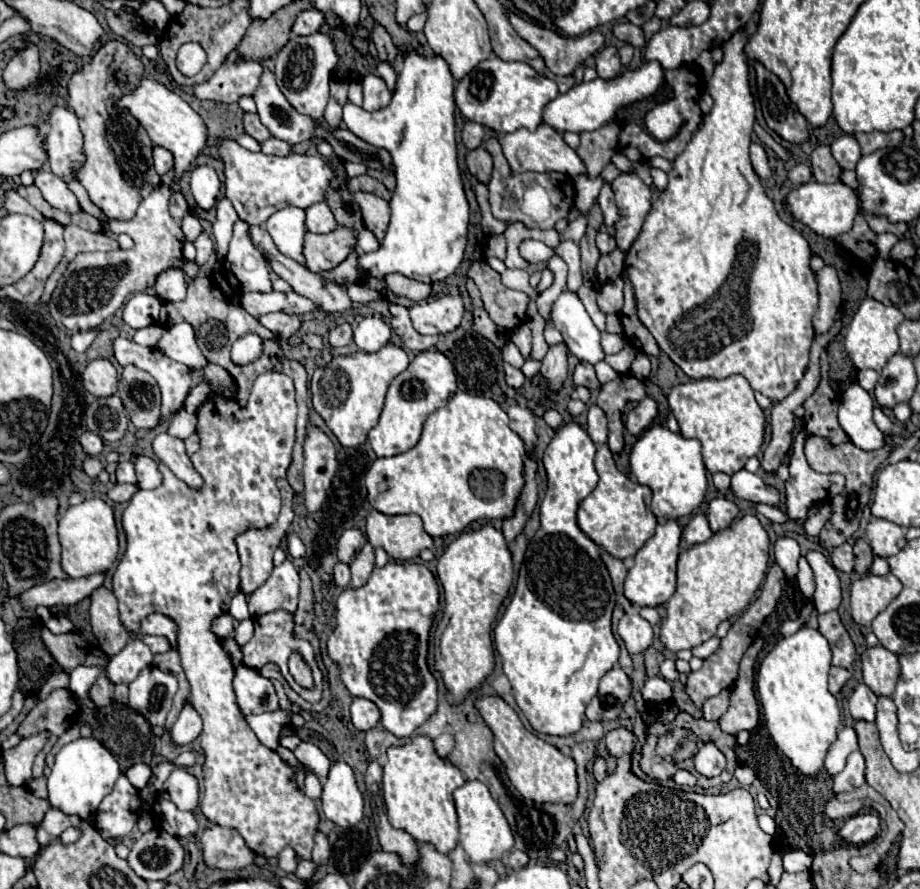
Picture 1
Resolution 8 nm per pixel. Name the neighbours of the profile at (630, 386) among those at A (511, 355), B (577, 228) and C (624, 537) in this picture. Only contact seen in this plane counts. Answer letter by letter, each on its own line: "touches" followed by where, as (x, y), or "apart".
A: apart
B: apart
C: touches (609, 448)

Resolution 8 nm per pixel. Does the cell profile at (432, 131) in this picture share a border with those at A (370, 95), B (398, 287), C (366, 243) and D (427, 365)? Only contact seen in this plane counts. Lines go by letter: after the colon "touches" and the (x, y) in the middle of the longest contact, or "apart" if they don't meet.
A: touches (380, 108)
B: touches (408, 277)
C: touches (373, 251)
D: apart

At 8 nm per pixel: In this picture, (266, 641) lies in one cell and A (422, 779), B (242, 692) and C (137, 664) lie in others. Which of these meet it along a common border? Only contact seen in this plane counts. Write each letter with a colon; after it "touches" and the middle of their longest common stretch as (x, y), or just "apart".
A: apart
B: touches (250, 667)
C: apart

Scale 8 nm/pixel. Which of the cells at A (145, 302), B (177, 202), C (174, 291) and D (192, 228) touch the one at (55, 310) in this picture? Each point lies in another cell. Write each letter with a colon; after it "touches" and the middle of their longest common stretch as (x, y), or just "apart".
A: touches (129, 296)
B: touches (168, 208)
C: touches (167, 269)
D: touches (181, 230)

